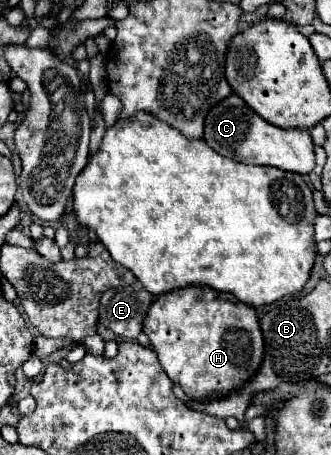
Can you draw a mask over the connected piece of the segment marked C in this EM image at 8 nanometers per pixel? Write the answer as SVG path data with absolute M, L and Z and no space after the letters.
M237 94L221 100L205 118L205 134L203 140L221 156L245 162L245 164L263 164L275 166L289 172L309 174L315 166L313 142L307 130L303 128L277 128L265 122L259 114L255 114Z

